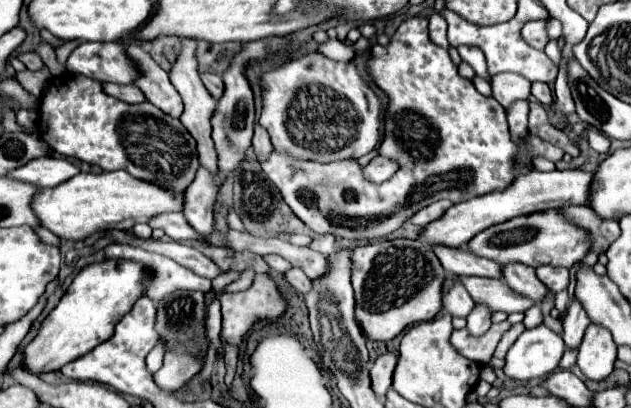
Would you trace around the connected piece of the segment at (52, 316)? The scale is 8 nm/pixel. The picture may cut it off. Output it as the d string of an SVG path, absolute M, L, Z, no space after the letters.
M102 261L84 267L60 299L60 303L42 321L38 335L26 345L22 369L32 373L60 371L72 359L92 351L96 345L112 337L116 323L144 295L148 273L140 263L132 261Z

